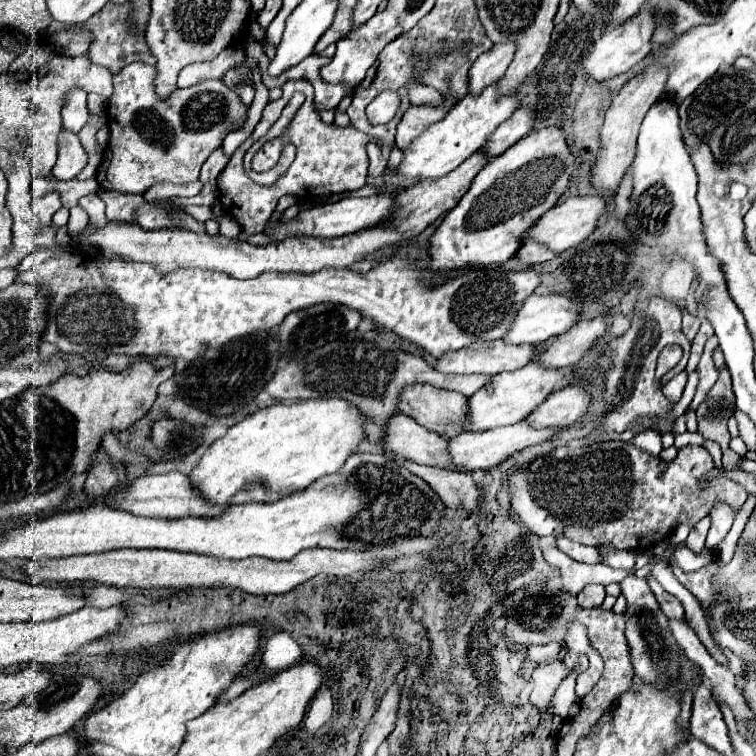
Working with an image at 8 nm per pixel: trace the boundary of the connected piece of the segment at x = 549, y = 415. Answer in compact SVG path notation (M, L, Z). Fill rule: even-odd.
M571 385L563 391L555 391L527 421L533 427L569 427L587 413L589 405L591 393L583 385Z

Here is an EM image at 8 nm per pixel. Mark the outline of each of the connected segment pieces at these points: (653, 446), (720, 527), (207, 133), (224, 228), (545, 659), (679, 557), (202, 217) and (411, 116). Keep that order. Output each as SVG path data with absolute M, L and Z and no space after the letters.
M645 431L645 433L639 433L633 437L633 445L653 457L657 457L661 453L661 437L655 435L653 431Z
M715 503L709 517L711 517L711 529L707 535L707 547L713 549L725 537L725 533L731 529L735 511L727 503Z
M131 63L123 67L117 75L113 75L113 95L109 99L109 131L111 139L107 145L107 165L101 169L99 185L103 189L119 191L119 193L145 193L157 181L171 181L171 183L191 183L197 181L199 169L209 157L211 151L221 147L223 137L229 133L227 127L231 123L243 125L247 117L247 105L221 81L221 79L207 79L187 89L177 89L171 97L161 99L155 93L155 77L157 71L153 65L145 63Z
M224 214L224 223L219 223L220 235L235 239L241 231L239 223L231 215Z
M552 642L547 645L529 645L527 657L537 663L551 663L554 660L563 660L567 655L565 643Z
M679 547L679 551L675 551L675 555L673 555L673 563L677 567L681 567L683 571L697 571L697 569L709 565L711 561L713 561L711 551L703 551L703 555L695 555L687 547Z
M183 207L183 211L201 223L205 223L207 219L215 219L211 207Z
M445 99L443 107L427 107L427 105L409 107L397 127L397 147L405 151L415 137L419 137L429 125L441 121L451 107L453 107L451 99Z

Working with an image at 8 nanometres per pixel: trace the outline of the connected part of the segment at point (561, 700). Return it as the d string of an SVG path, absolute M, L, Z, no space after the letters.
M569 675L557 687L551 699L551 713L563 719L573 719L579 715L579 697L575 695L575 675Z

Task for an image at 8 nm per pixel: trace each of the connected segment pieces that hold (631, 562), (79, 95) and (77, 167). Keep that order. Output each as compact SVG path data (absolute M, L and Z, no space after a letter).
M601 543L597 547L599 555L601 555L601 563L609 565L613 569L633 569L635 567L635 551L621 551L617 547L613 547L611 543Z
M73 91L67 97L67 103L63 105L63 111L61 111L62 127L64 129L79 133L87 124L89 109L87 109L85 99L87 99L85 91Z
M63 131L59 135L59 157L53 167L53 175L59 181L69 181L79 175L79 171L87 165L87 153L83 145L79 143L79 137L75 133Z

